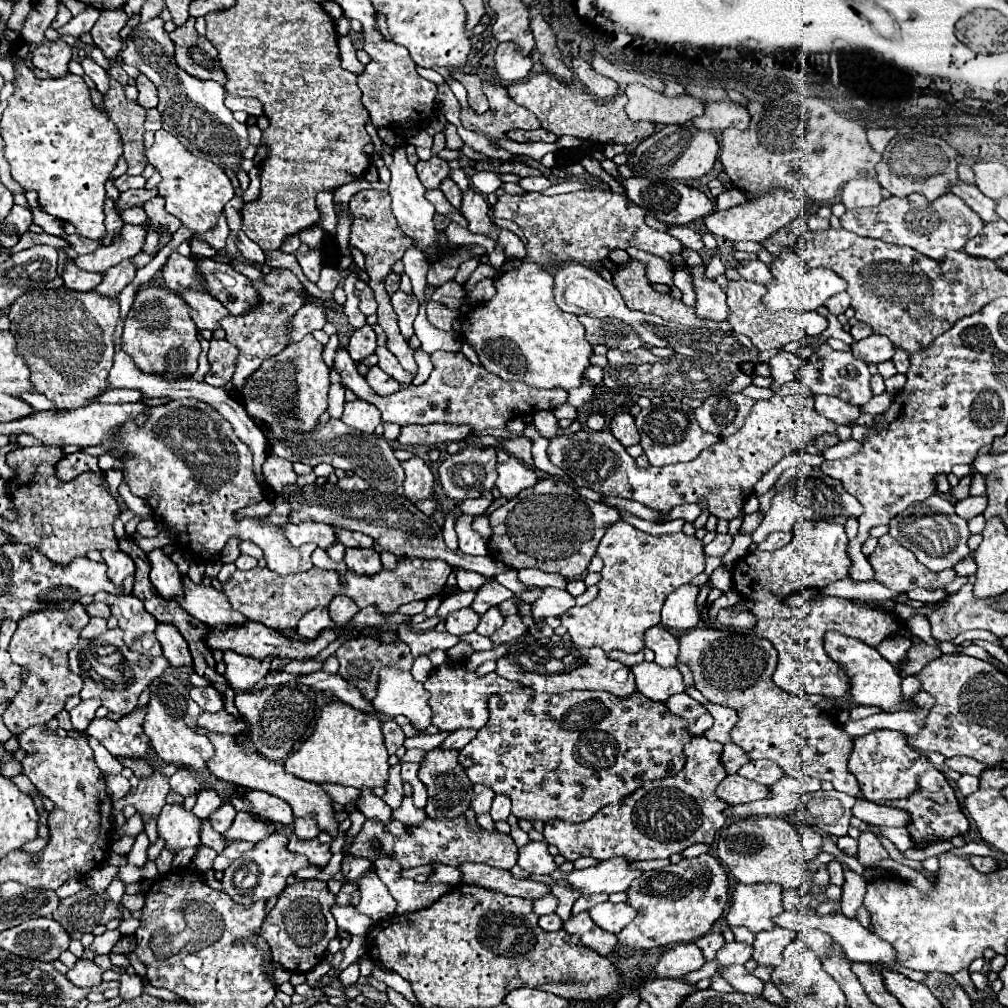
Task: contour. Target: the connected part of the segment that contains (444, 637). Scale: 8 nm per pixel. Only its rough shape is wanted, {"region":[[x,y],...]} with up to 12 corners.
{"region":[[401,623],[399,638],[411,646],[415,658],[459,642],[449,632],[411,632]]}

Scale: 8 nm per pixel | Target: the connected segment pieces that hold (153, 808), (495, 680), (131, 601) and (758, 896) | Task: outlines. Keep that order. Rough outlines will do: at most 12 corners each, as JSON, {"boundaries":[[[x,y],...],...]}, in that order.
{"boundaries":[[[155,770],[113,808],[135,806],[143,822],[159,818],[169,778]],[[461,664],[425,682],[433,726],[483,728],[487,696],[521,688],[497,674],[479,678]],[[133,594],[93,600],[111,606],[127,646],[135,638],[155,632],[157,620]],[[739,884],[729,926],[753,934],[777,928],[777,884]]]}

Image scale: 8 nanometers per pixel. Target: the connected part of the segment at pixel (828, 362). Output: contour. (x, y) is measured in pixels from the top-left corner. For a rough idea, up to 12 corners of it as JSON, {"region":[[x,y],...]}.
{"region":[[813,346],[797,380],[855,406],[873,398],[871,374],[851,352]]}

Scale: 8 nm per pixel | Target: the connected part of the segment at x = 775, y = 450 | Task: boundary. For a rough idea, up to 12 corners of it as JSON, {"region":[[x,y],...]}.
{"region":[[813,396],[757,400],[691,462],[639,468],[611,436],[549,438],[577,486],[735,520],[787,452],[835,434]]}

